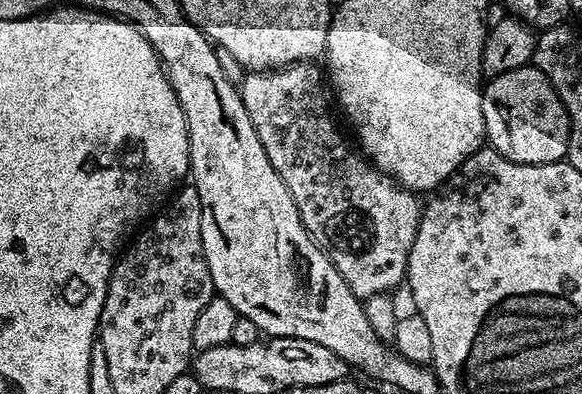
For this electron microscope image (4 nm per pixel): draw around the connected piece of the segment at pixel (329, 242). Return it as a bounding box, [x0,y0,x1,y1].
[239,62,423,298]

